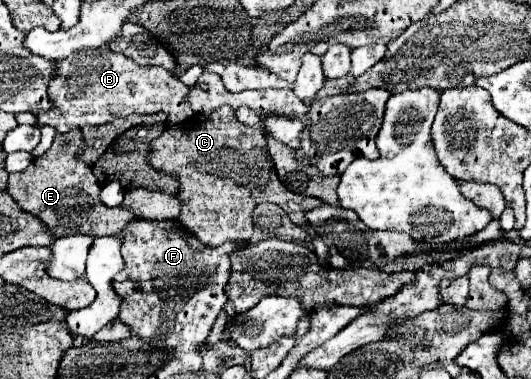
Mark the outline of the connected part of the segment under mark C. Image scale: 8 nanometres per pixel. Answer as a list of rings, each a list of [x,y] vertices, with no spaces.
[[[221,106],[213,114],[193,116],[179,126],[167,128],[153,144],[149,162],[179,180],[183,200],[179,222],[205,246],[221,246],[225,240],[249,240],[251,216],[257,204],[279,204],[297,226],[305,226],[305,214],[323,204],[319,198],[295,194],[279,182],[263,132],[243,126],[231,106]]]

